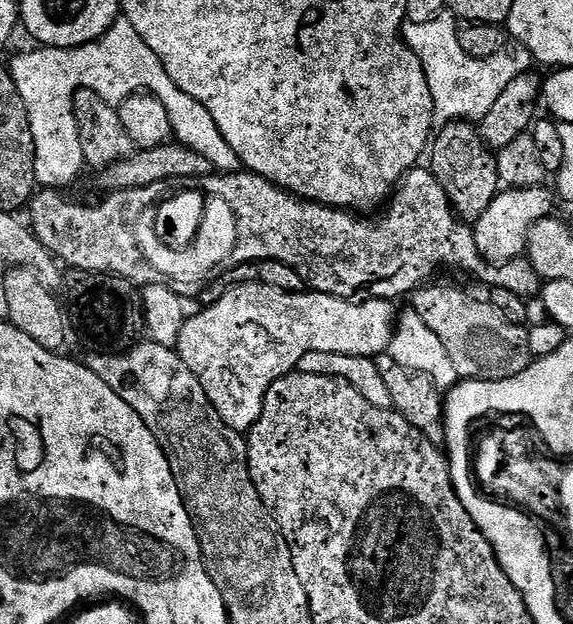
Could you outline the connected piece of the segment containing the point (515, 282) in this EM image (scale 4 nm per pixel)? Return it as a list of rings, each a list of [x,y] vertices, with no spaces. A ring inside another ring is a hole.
[[[417,165],[408,172],[407,175],[400,181],[395,188],[394,194],[391,196],[390,202],[387,204],[388,212],[375,223],[372,219],[359,219],[359,214],[353,213],[348,209],[341,209],[338,207],[326,207],[323,203],[313,203],[306,199],[298,199],[295,195],[289,195],[288,192],[283,191],[275,183],[264,179],[260,175],[255,175],[253,179],[234,179],[230,173],[223,176],[224,190],[222,195],[229,201],[235,201],[234,208],[237,221],[237,237],[244,236],[244,247],[239,247],[240,251],[233,249],[233,255],[236,259],[247,259],[249,263],[256,263],[259,259],[269,259],[270,261],[282,261],[286,265],[290,265],[290,269],[294,269],[294,273],[298,273],[298,277],[302,277],[302,281],[311,290],[320,291],[323,295],[333,295],[339,299],[355,300],[357,297],[367,297],[369,299],[387,299],[389,301],[396,301],[399,295],[405,297],[411,296],[417,288],[425,286],[429,282],[428,279],[432,275],[432,271],[436,271],[440,266],[444,267],[465,267],[468,271],[473,271],[476,275],[484,275],[484,279],[488,283],[493,283],[496,287],[501,287],[504,291],[509,291],[512,295],[532,295],[532,297],[539,296],[542,288],[542,280],[540,274],[532,268],[527,258],[521,257],[512,260],[511,263],[502,263],[499,265],[489,265],[484,256],[480,254],[480,250],[476,247],[476,236],[473,228],[467,222],[461,221],[456,212],[453,211],[452,203],[448,200],[447,194],[443,191],[442,185],[432,175],[431,170],[427,166]],[[247,195],[252,195],[252,203],[245,201]]]

